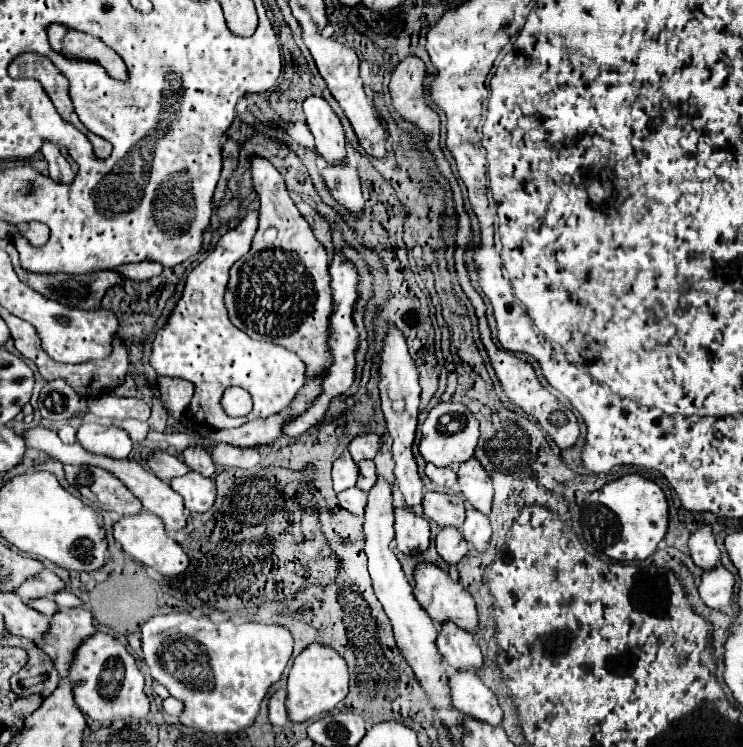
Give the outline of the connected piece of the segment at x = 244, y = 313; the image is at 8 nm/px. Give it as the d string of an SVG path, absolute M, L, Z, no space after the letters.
M251 158L253 186L259 196L259 226L253 238L251 250L237 260L231 268L231 280L225 294L225 306L229 310L231 322L255 340L265 340L281 344L293 350L307 366L305 386L297 392L291 406L273 414L265 420L245 422L233 430L205 430L199 428L197 434L203 438L213 438L215 442L225 442L231 446L265 446L275 442L283 434L285 421L303 414L315 396L321 392L323 376L333 364L329 354L329 316L333 314L333 290L329 276L329 256L327 250L317 242L313 230L299 214L293 204L281 174L265 160Z

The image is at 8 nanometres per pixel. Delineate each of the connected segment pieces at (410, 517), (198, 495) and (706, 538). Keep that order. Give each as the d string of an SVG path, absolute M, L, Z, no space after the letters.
M407 508L395 510L395 542L403 554L421 554L429 548L429 524Z
M193 470L173 478L171 488L183 496L185 508L193 514L207 512L215 502L215 482Z
M703 526L699 532L695 532L689 538L689 548L691 548L691 558L701 570L713 570L721 564L719 558L719 548L715 544L713 532L709 526Z

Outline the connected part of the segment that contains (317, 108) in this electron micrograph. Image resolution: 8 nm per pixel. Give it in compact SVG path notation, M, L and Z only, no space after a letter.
M309 96L303 102L303 110L309 130L315 138L317 152L327 160L329 166L343 166L347 162L347 150L343 126L337 114L331 110L323 96Z

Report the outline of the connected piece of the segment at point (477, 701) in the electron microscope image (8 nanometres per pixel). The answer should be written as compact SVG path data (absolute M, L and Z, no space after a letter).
M457 672L451 676L453 684L453 706L469 718L501 726L503 712L497 704L495 694L479 680L473 672Z

